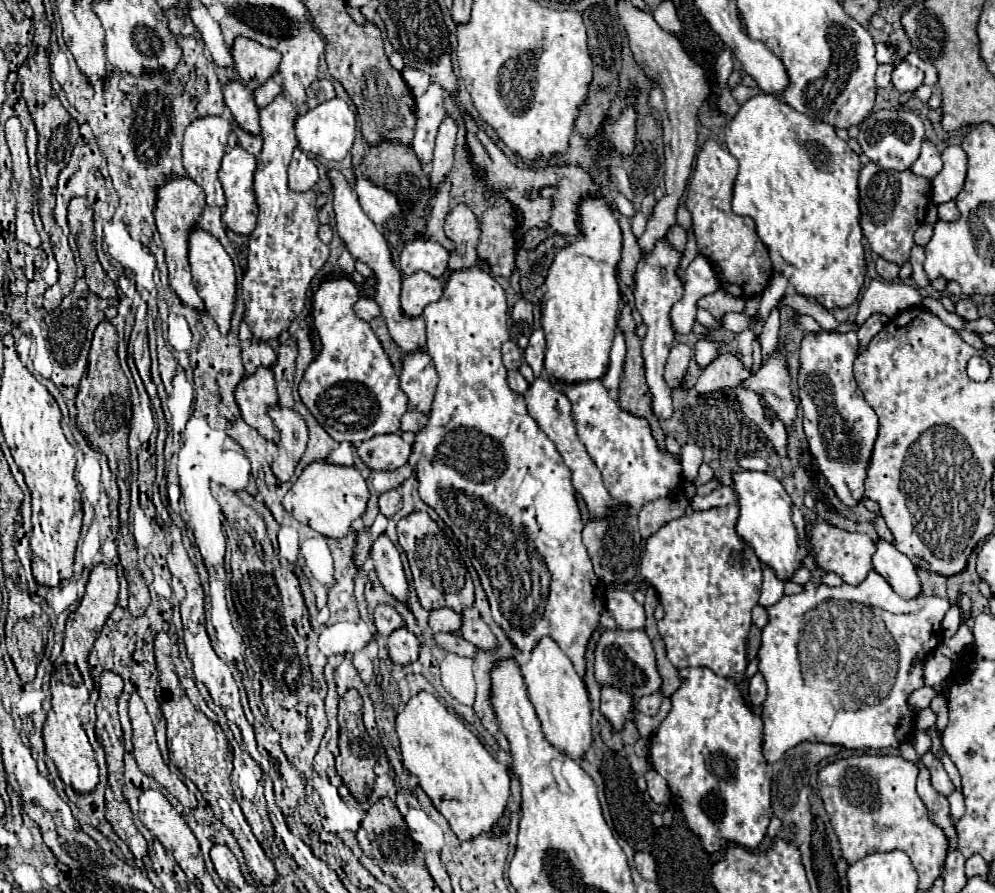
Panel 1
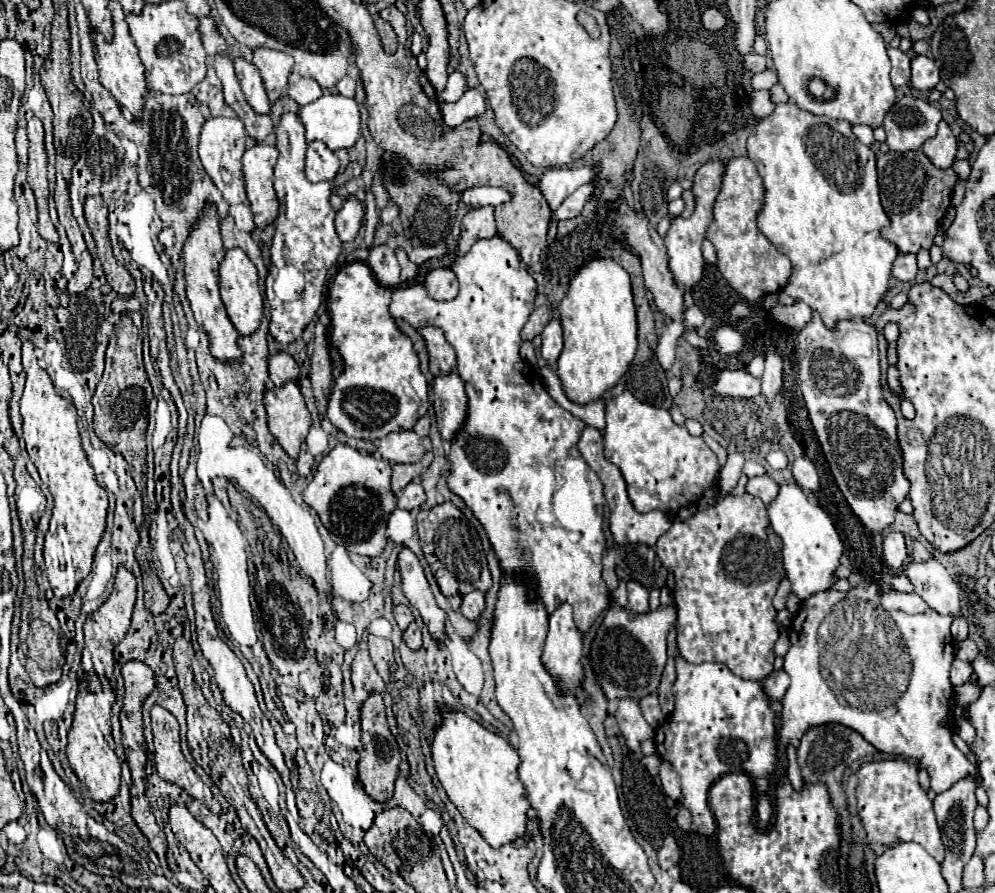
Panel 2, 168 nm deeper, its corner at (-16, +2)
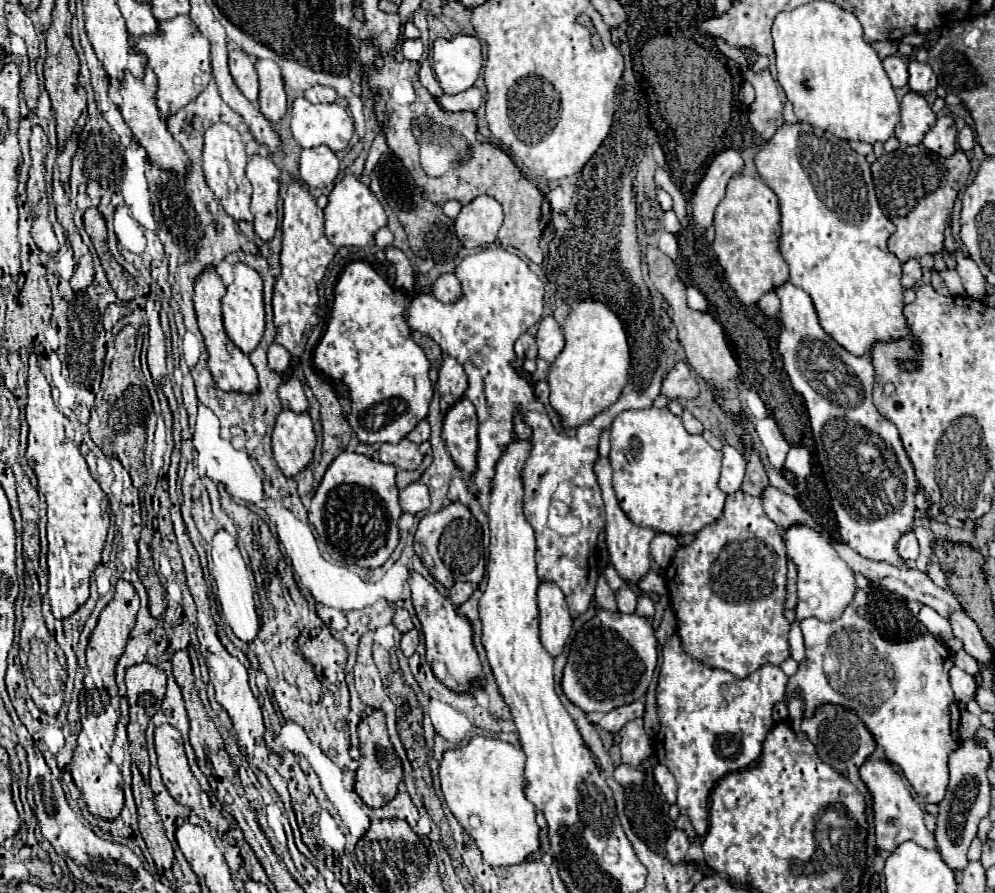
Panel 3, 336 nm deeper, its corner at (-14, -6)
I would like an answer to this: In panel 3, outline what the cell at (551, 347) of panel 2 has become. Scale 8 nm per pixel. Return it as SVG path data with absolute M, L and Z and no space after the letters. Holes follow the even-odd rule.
M554 317L542 319L536 333L536 343L538 343L538 357L544 359L546 363L552 363L560 355L560 351L564 349L564 335Z

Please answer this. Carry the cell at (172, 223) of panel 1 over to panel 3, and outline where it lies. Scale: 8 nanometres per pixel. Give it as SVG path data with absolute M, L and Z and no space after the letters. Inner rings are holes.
M210 265L206 267L196 279L194 279L194 309L198 317L198 327L204 337L206 349L208 349L208 369L216 381L216 385L222 391L244 391L244 393L254 393L258 389L258 377L256 371L248 359L246 353L242 353L226 335L224 325L222 325L222 313L220 313L220 299L222 293L226 293L226 285L222 283L220 275L216 269Z

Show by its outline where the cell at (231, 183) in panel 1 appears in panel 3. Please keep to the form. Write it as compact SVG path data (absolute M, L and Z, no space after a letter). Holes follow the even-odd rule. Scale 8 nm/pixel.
M256 153L246 165L246 177L252 183L254 231L262 241L270 241L278 227L280 169L266 153Z

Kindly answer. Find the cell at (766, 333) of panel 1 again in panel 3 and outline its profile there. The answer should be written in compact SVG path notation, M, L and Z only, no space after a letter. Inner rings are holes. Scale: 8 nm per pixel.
M768 411L768 417L756 421L756 431L758 431L758 437L760 437L766 453L768 453L768 459L770 459L772 467L780 471L782 465L784 465L784 459L786 459L786 453L788 453L790 445L782 437L782 433L780 433L780 429L778 429L778 425L776 425L770 411Z

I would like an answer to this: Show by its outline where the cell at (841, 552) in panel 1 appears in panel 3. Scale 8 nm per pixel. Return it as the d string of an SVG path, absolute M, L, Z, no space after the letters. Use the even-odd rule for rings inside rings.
M908 531L900 541L898 541L898 553L900 553L900 557L904 559L904 561L916 561L916 557L918 557L918 541L916 541L916 537L914 537L914 533L912 531Z

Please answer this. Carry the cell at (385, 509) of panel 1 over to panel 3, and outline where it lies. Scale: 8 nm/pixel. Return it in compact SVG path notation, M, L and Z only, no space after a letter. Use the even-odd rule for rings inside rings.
M414 481L406 489L402 489L400 491L400 507L404 513L412 513L412 515L426 511L430 507L430 497L428 497L426 485L422 485L420 481Z

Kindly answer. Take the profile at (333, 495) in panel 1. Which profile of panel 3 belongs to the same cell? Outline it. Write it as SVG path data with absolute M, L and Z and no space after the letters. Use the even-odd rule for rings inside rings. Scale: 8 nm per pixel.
M340 453L330 467L326 469L320 487L312 495L310 509L308 509L308 521L318 531L320 541L326 545L328 553L334 561L360 565L360 567L380 567L386 563L386 559L392 555L392 551L398 545L398 519L402 515L402 509L398 505L398 487L394 481L396 467L380 463L378 459L358 455L358 453Z

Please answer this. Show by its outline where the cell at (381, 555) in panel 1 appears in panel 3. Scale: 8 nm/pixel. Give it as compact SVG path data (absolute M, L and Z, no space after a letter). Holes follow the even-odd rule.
M410 571L410 589L412 589L412 603L416 615L422 623L424 643L426 643L426 659L434 671L434 675L448 687L448 689L466 689L470 691L474 679L482 679L482 665L478 653L472 645L472 627L468 619L460 617L448 597L442 597L434 585L430 585L420 573Z

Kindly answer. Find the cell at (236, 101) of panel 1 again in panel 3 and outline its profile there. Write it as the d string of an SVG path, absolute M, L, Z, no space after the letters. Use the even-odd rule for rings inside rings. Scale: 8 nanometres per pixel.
M230 51L228 53L230 73L234 77L234 83L242 91L242 95L258 105L258 75L254 69L254 61L244 51Z

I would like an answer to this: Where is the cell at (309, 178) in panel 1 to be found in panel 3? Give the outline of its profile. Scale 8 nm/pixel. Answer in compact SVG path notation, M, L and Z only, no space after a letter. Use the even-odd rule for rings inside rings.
M322 147L304 149L300 155L300 179L312 189L324 189L334 183L340 171L334 151Z

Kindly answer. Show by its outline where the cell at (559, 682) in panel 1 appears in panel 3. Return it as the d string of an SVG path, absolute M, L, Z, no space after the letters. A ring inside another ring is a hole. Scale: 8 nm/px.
M540 583L538 609L540 609L540 643L552 657L556 657L562 653L572 631L572 617L568 613L564 593L556 585Z

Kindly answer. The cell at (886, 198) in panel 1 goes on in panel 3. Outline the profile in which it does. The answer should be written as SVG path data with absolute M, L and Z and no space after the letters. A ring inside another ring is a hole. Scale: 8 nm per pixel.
M922 145L900 147L892 153L884 153L872 163L872 175L876 195L884 215L896 225L896 233L888 239L888 249L900 259L920 259L922 255L940 253L944 247L946 219L952 213L954 201L962 185L966 185L970 173L970 161L962 149L944 159Z

